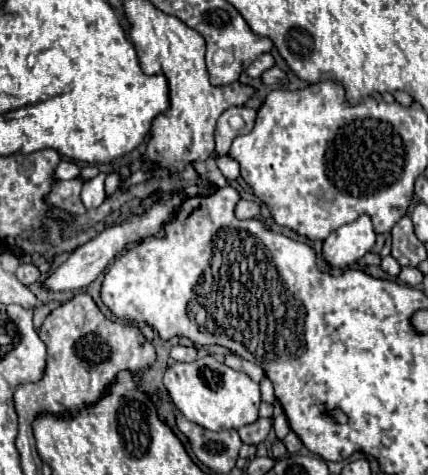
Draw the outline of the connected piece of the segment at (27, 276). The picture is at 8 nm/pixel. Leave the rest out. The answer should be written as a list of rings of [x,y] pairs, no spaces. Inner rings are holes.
[[[24,263],[24,265],[20,265],[18,269],[16,269],[16,277],[20,279],[20,283],[24,283],[24,285],[32,285],[32,283],[36,283],[38,279],[40,279],[40,271],[32,265],[32,263]]]

